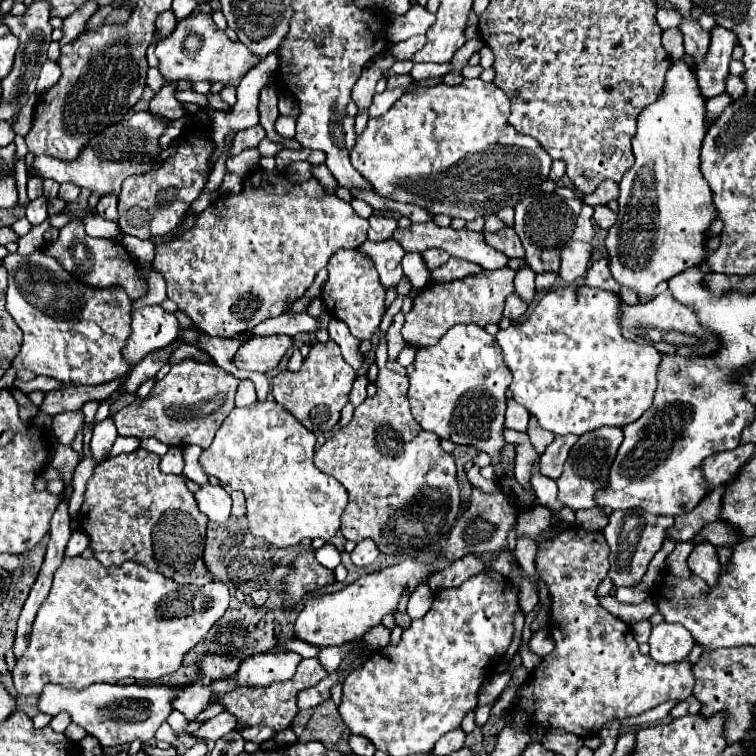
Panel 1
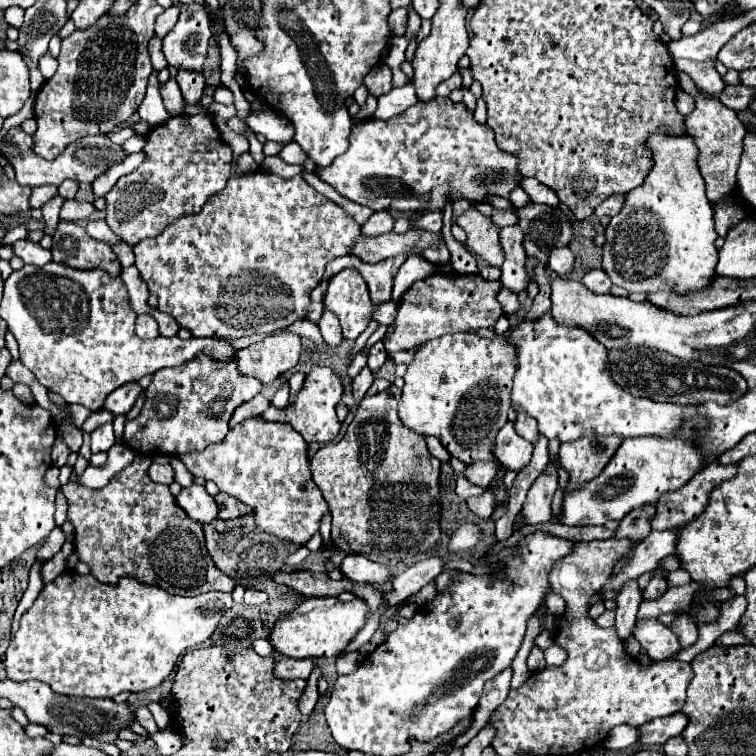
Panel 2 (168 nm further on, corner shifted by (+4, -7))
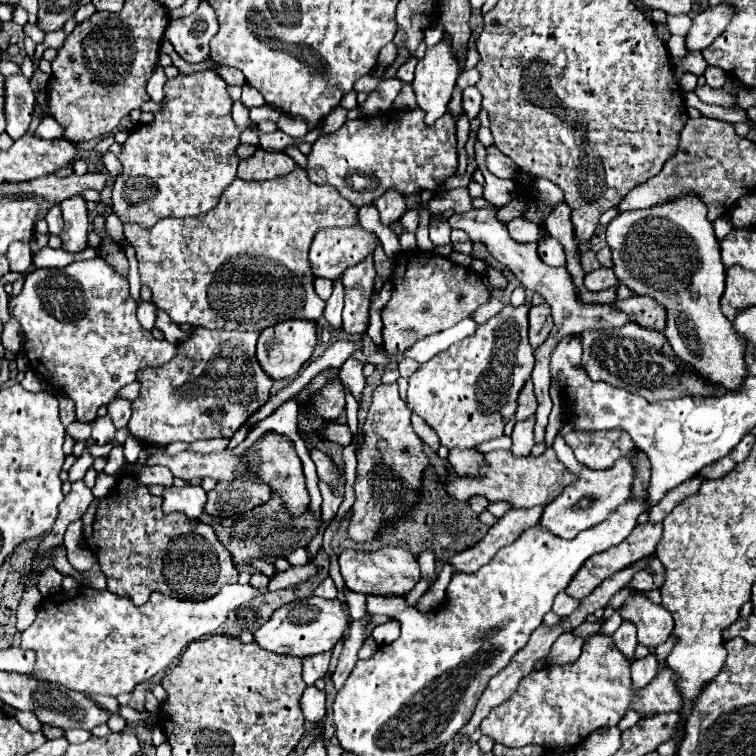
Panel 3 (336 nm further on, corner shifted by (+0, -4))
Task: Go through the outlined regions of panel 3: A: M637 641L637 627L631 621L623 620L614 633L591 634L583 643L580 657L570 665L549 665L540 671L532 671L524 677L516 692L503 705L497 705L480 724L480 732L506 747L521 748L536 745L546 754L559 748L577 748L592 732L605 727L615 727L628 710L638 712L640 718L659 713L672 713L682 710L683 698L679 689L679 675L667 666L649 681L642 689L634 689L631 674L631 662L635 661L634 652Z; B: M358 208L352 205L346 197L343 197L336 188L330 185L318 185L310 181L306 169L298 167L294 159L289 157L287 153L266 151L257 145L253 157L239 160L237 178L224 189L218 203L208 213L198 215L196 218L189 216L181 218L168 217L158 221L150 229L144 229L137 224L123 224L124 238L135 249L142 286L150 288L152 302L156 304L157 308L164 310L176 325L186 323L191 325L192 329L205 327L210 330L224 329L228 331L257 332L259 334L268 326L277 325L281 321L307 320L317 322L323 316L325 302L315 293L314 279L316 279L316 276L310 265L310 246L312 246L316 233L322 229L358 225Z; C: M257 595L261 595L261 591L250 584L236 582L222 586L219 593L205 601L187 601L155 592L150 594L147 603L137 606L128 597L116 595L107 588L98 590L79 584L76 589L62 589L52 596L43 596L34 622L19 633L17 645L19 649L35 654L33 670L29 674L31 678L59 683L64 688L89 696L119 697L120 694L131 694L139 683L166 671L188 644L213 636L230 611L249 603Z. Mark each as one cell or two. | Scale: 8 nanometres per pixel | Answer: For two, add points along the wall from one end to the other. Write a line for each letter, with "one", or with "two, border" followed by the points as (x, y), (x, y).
A: two, border (612, 636), (612, 642), (630, 662)
B: two, border (297, 167), (283, 175), (269, 179), (237, 178)
C: one

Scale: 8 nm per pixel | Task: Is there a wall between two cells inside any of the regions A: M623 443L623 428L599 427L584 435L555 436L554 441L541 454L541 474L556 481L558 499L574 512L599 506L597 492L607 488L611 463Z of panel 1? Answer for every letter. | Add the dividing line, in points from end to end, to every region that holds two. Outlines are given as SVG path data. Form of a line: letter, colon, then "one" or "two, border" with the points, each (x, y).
A: two, border (579, 436), (568, 451), (562, 471), (554, 479)

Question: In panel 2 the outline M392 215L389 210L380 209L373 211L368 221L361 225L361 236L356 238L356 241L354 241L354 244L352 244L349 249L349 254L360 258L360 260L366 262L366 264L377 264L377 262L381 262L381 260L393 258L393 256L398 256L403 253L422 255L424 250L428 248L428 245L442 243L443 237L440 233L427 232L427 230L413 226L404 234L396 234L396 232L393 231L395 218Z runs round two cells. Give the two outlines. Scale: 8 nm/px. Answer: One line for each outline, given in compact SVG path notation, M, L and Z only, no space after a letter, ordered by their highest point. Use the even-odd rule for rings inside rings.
M380 209L373 211L368 221L361 225L362 233L372 237L393 231L395 218L392 215L389 210Z
M413 226L404 234L390 231L371 237L361 233L349 249L349 254L360 258L366 264L377 264L381 260L403 253L422 255L428 245L441 244L442 241L440 233L427 232Z

